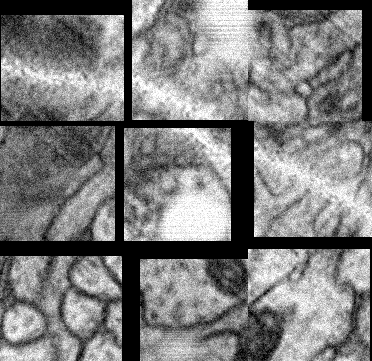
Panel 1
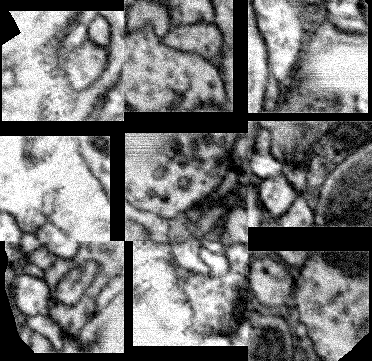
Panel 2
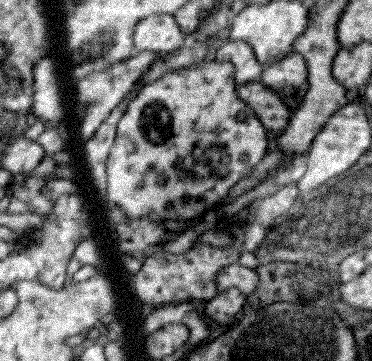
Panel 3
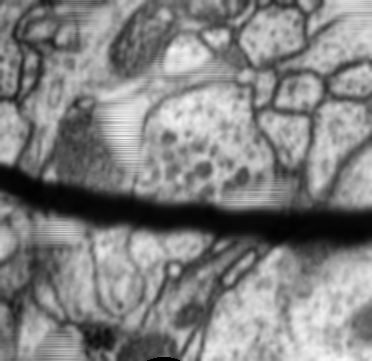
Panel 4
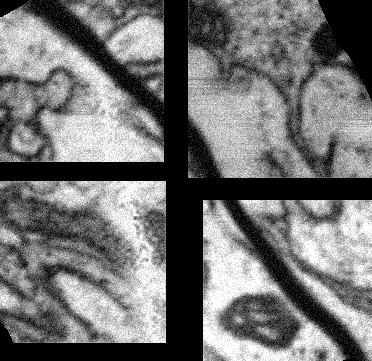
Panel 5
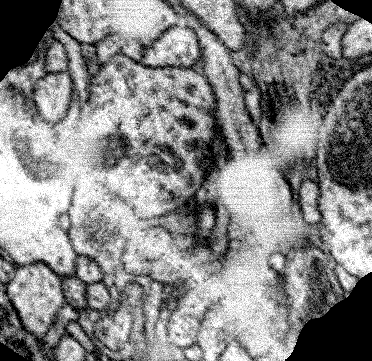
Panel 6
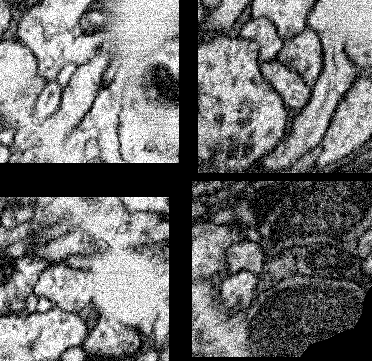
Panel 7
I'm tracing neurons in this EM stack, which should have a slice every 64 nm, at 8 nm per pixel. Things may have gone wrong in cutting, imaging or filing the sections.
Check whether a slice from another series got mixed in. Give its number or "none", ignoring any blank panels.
5

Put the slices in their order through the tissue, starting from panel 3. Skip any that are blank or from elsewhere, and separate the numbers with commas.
3, 7, 2, 1, 6, 4

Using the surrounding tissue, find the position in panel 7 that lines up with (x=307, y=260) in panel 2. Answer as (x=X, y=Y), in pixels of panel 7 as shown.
(x=236, y=310)

